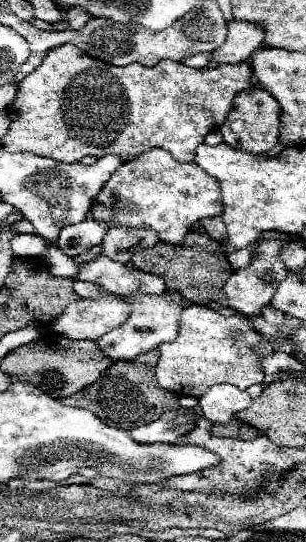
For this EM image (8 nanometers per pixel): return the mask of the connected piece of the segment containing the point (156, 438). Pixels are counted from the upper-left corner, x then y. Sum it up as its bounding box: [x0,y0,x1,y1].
[130,408,188,444]

